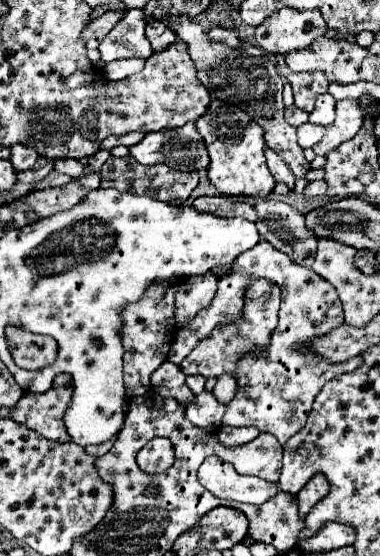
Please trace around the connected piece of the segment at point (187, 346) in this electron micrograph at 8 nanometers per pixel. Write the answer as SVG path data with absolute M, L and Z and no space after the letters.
M258 242L252 250L242 252L230 266L228 274L218 280L218 292L208 308L198 312L190 324L180 328L170 344L168 362L180 364L194 346L212 336L216 326L234 322L242 318L244 292L256 278L270 278L270 282L278 284L282 290L282 304L278 314L278 326L272 332L270 346L258 356L244 354L236 368L238 378L238 394L226 406L222 416L224 426L256 426L260 432L274 434L280 444L284 444L290 436L300 432L310 414L312 402L316 394L322 390L326 380L332 380L344 372L354 372L358 364L362 364L360 356L346 360L342 364L332 364L330 360L318 356L316 352L302 352L294 342L310 342L310 336L326 336L326 332L338 328L342 324L342 304L338 300L336 288L322 280L312 268L304 268L294 264L288 256L274 250L268 242Z

